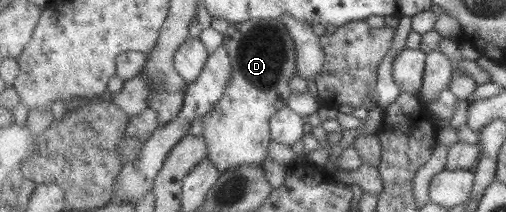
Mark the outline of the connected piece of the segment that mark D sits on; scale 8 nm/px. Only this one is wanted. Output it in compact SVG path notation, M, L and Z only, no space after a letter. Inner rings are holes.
M212 18L211 28L222 34L233 72L220 102L201 118L204 123L202 137L209 146L208 159L222 173L242 166L262 166L273 144L271 118L294 94L290 82L299 75L296 43L281 18L244 23Z

